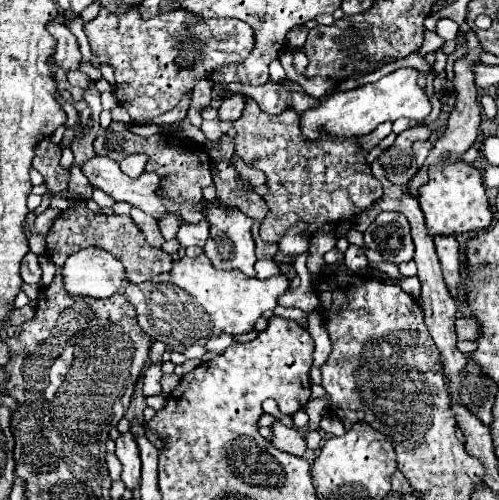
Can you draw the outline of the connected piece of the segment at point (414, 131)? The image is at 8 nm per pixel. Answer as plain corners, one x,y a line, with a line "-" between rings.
412,127
402,131
394,145
380,157
382,165
386,167
392,183
398,185
406,185
414,175
416,175
416,163
414,163
414,155
412,155
412,143
414,141
426,141
430,137
430,129
428,127

